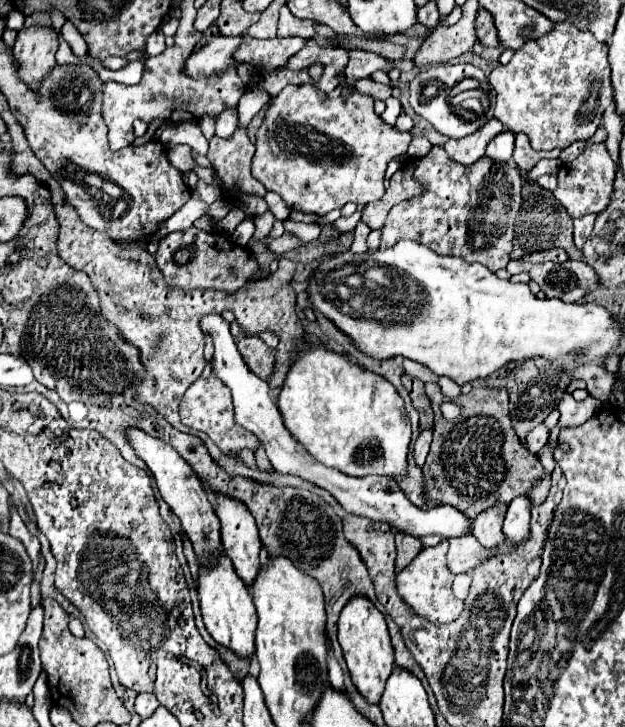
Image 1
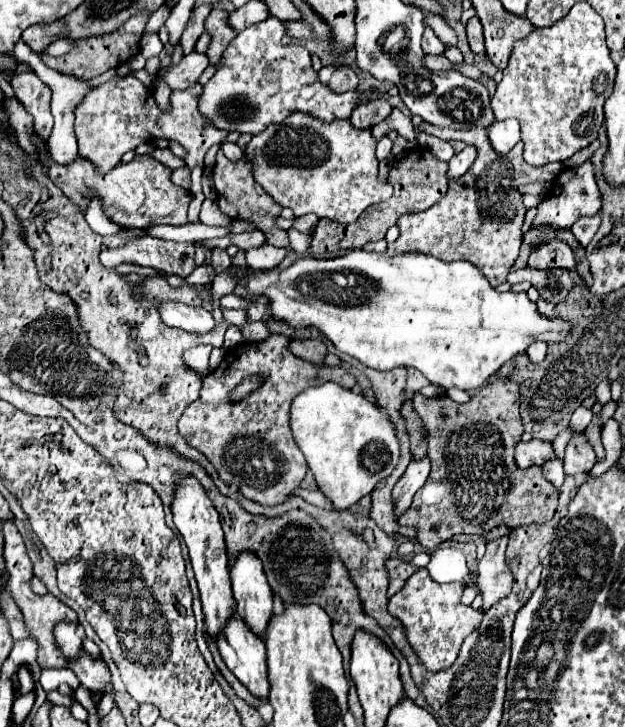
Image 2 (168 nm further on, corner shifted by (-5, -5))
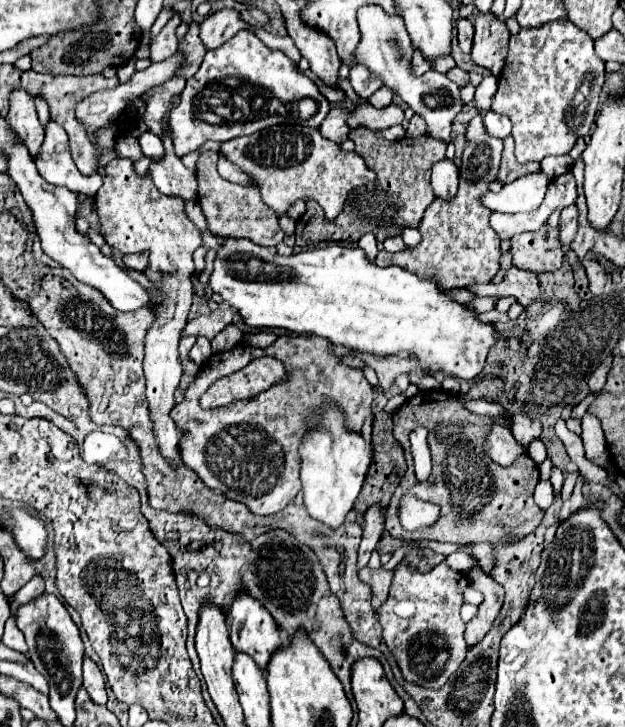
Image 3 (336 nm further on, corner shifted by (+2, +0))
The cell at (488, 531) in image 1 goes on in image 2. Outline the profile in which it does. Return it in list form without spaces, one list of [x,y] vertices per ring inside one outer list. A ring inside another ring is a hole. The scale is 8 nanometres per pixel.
[[[508,537],[494,539],[486,545],[484,557],[478,561],[478,585],[484,595],[482,609],[492,607],[500,597],[506,597],[512,587],[512,571],[504,559]]]

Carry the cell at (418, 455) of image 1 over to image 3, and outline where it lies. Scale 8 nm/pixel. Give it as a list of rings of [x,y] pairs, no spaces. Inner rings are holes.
[[[369,508],[369,514],[365,514],[365,530],[363,530],[363,540],[359,544],[357,570],[367,566],[369,556],[379,542],[379,536],[381,536],[381,530],[383,530],[383,524],[385,524],[383,520],[385,520],[385,510],[383,508]]]

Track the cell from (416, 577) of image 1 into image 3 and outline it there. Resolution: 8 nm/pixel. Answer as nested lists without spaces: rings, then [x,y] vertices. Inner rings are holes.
[[[445,562],[437,564],[427,574],[415,572],[405,564],[399,564],[395,568],[389,598],[377,610],[377,616],[379,616],[379,624],[383,628],[383,642],[387,644],[391,654],[395,656],[395,660],[399,664],[399,670],[401,670],[401,674],[407,682],[417,684],[421,688],[433,688],[435,690],[435,688],[443,688],[449,682],[449,678],[459,670],[461,662],[465,660],[465,652],[467,652],[465,638],[463,638],[465,622],[461,620],[461,614],[459,614],[459,610],[465,602],[463,600],[463,590],[467,586],[469,586],[467,576],[451,570]]]

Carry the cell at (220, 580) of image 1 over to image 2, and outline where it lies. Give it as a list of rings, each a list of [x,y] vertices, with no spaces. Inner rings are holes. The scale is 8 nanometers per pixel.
[[[234,611],[232,617],[228,617],[228,621],[224,623],[222,631],[216,637],[216,645],[218,651],[226,663],[226,667],[250,689],[252,695],[258,697],[268,697],[268,679],[266,679],[266,649],[264,649],[264,639],[260,635],[256,635],[248,623],[238,617],[238,613]]]

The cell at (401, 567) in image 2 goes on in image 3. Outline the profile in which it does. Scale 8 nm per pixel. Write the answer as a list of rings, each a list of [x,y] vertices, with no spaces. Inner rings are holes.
[[[363,568],[359,578],[361,578],[361,582],[371,586],[371,592],[373,592],[371,606],[377,610],[387,600],[387,592],[389,592],[389,586],[391,586],[391,580],[393,580],[393,570]]]

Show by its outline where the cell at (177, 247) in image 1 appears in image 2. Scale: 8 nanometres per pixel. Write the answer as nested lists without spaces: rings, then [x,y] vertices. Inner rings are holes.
[[[144,237],[118,249],[104,249],[100,261],[108,267],[118,267],[120,263],[134,263],[170,275],[188,277],[196,269],[196,245],[166,241],[158,237]]]

